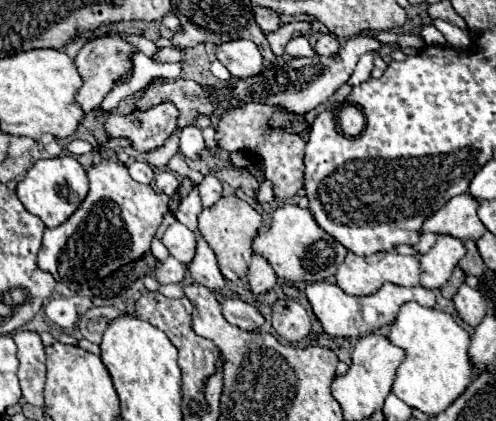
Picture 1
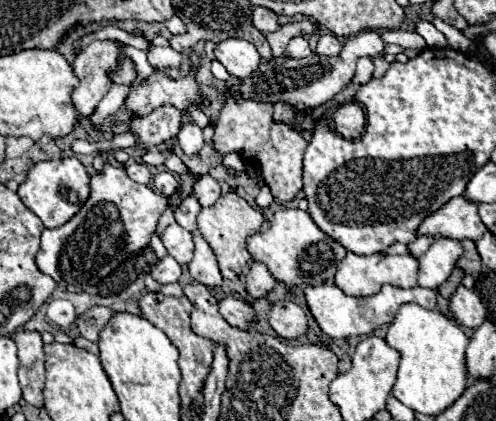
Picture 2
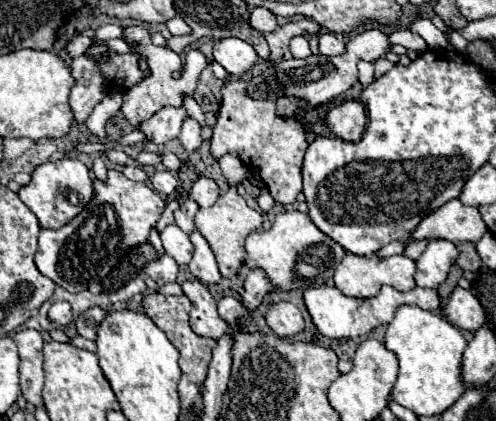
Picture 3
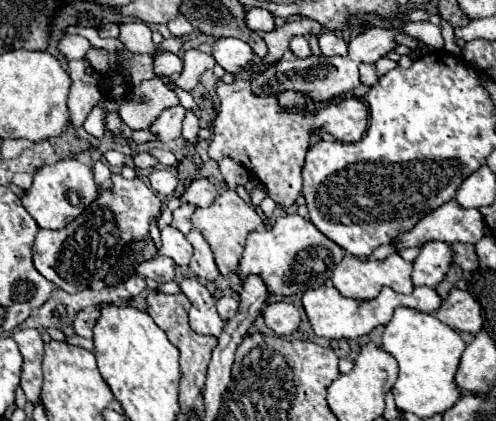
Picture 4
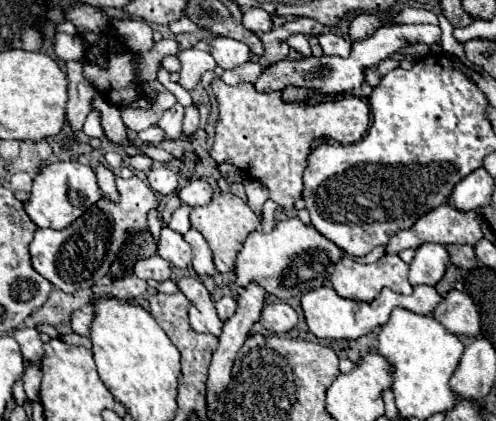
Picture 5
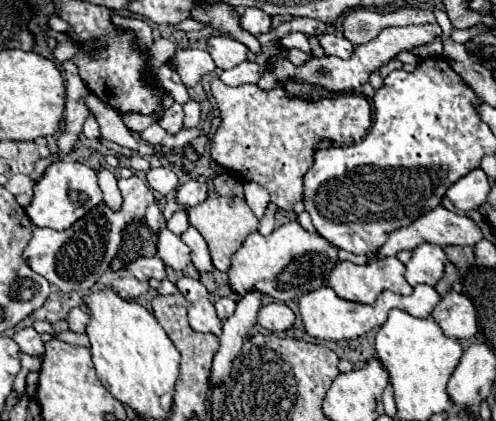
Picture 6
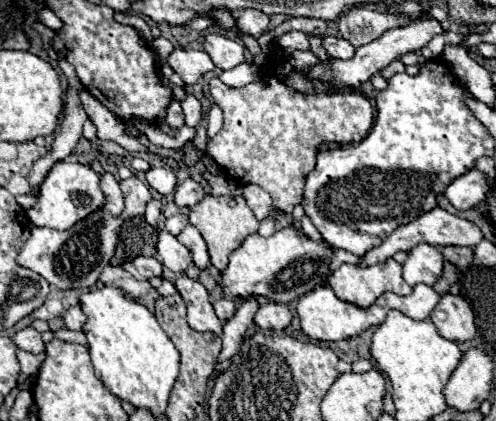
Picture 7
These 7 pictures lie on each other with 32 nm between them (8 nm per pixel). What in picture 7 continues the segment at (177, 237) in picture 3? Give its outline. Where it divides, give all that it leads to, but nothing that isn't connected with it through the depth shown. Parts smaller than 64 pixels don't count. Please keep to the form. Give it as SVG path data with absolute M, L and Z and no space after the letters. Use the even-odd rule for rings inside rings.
M162 230L160 236L158 236L158 256L162 260L162 264L166 268L170 268L172 272L184 272L190 264L192 264L192 258L190 258L190 252L184 244L178 242L176 236L172 236L170 232Z

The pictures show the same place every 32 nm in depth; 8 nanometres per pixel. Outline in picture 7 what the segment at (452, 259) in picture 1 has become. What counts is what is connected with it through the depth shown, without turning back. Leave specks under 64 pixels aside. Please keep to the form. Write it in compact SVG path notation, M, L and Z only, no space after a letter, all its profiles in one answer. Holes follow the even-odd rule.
M418 244L408 252L408 260L404 262L404 280L410 286L416 286L420 282L432 286L442 274L442 264L444 256L438 246Z

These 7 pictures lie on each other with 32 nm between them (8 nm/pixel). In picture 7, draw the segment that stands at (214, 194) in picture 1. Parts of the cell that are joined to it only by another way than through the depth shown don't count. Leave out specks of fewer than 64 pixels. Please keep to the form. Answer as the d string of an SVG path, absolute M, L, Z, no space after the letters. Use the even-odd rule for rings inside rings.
M188 178L184 180L182 184L176 186L176 192L174 192L174 202L180 206L180 208L192 208L196 202L200 202L204 196L206 196L206 186Z

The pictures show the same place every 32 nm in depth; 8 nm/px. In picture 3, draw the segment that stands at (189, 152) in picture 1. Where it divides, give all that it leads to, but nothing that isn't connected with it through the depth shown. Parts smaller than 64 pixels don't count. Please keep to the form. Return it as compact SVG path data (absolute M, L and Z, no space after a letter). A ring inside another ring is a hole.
M186 118L184 120L184 126L182 126L182 132L180 132L180 142L182 142L182 148L186 152L194 152L202 146L202 136L200 136L200 124L194 120L194 118Z

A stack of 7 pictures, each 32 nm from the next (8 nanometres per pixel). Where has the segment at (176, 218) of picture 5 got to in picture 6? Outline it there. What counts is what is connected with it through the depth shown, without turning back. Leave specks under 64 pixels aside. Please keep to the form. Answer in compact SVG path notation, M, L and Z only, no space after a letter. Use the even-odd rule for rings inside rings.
M186 208L176 210L176 212L172 214L172 218L166 222L166 226L168 226L174 234L182 234L182 232L190 226L190 222L188 222L188 210L186 210Z

